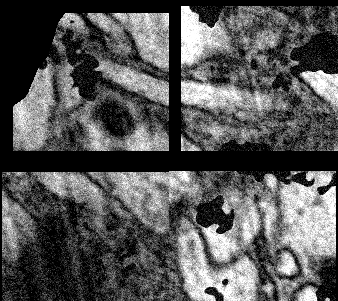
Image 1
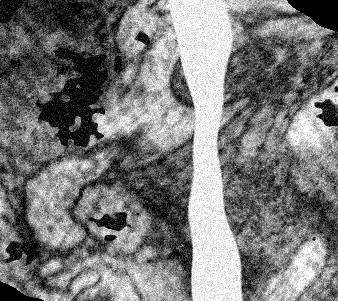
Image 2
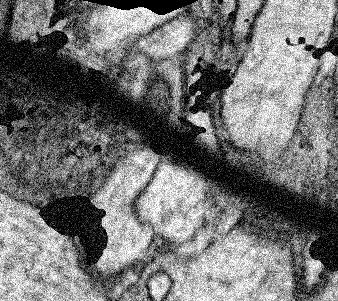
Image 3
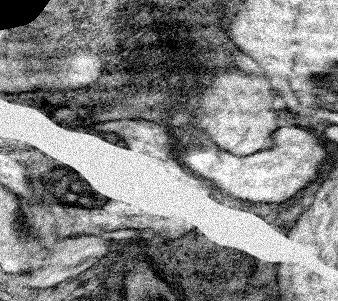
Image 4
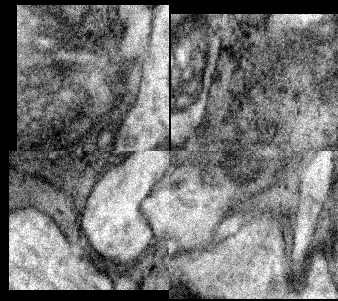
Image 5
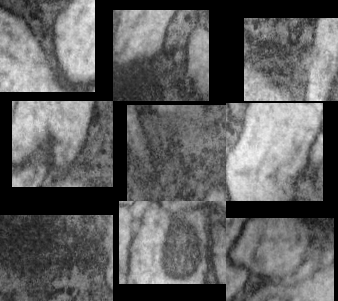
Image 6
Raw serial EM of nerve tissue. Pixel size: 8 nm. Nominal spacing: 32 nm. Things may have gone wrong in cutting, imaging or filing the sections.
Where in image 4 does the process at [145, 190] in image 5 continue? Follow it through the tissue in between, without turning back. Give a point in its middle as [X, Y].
[278, 171]

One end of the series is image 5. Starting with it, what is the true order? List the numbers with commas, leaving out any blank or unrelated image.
5, 4, 2, 6, 3, 1

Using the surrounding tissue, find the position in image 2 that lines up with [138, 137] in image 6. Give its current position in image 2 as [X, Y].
[252, 163]

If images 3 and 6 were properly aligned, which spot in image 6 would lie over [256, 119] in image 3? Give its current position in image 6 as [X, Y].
[255, 193]

